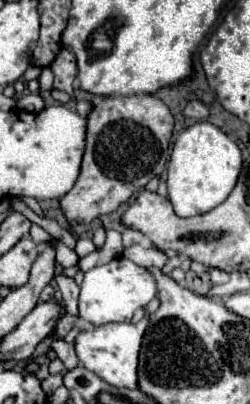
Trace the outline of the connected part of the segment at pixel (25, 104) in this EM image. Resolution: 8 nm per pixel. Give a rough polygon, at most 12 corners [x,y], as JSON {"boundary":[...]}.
{"boundary":[[25,95],[17,101],[17,109],[41,111],[39,95]]}

